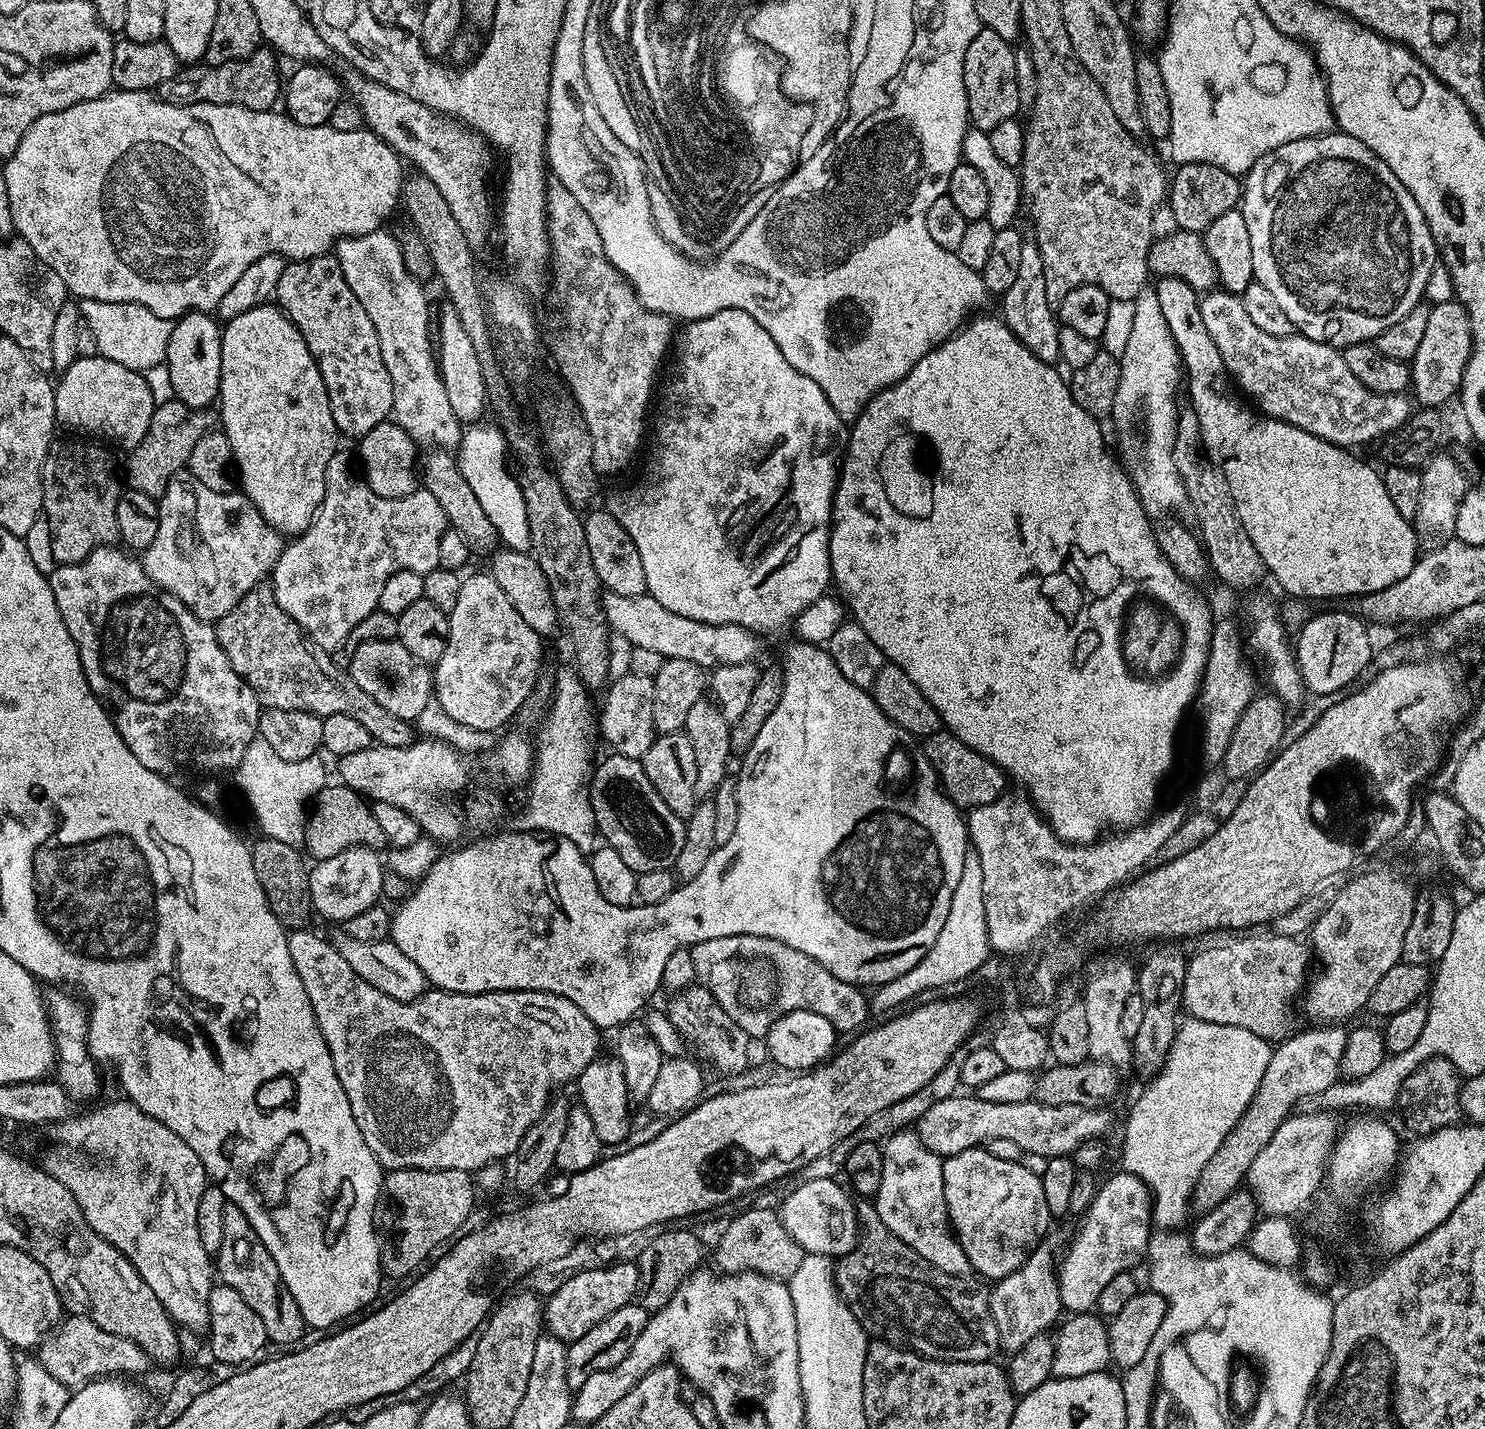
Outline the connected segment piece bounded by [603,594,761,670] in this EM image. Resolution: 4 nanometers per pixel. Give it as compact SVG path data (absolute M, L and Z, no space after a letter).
M608 594L603 597L603 601L611 631L624 634L633 648L655 650L657 654L662 654L665 660L672 660L675 656L686 658L686 662L694 662L705 670L722 664L737 664L757 659L756 651L760 648L761 637L748 628L737 624L707 624L694 618L682 618L682 614L666 610L662 602L647 594L634 598Z

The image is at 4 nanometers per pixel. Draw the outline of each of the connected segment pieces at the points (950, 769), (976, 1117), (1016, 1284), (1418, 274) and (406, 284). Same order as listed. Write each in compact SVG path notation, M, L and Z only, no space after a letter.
M941 730L923 741L924 753L928 760L936 768L936 775L940 778L940 787L947 794L957 808L971 810L978 806L986 806L990 802L999 800L1005 795L1004 780L1006 773L990 758L970 750L966 742L962 742L950 731Z
M979 1094L964 1095L968 1096L944 1096L920 1116L918 1139L942 1158L986 1146L994 1138L1015 1142L1027 1155L1072 1156L1087 1140L1100 1140L1112 1124L1111 1114L1103 1107L1046 1106L1035 1098L1026 1102L986 1102Z
M1048 1243L1037 1244L1021 1268L1014 1270L1014 1274L995 1281L993 1288L996 1289L991 1289L990 1307L1000 1331L1000 1347L1005 1353L1018 1351L1026 1346L1026 1342L1030 1342L1030 1338L1047 1333L1061 1319L1060 1312L1062 1313L1064 1303L1060 1297L1058 1252L1056 1256L1055 1246Z
M1333 130L1326 136L1311 136L1286 142L1273 152L1258 158L1252 169L1243 177L1242 199L1238 211L1246 218L1246 230L1250 230L1250 254L1254 254L1254 280L1270 290L1271 296L1282 306L1283 313L1290 318L1299 335L1323 344L1331 344L1341 350L1350 344L1375 341L1376 336L1386 330L1386 326L1394 326L1398 318L1406 318L1406 314L1410 314L1410 310L1414 310L1414 306L1424 300L1426 278L1430 278L1430 270L1438 262L1438 249L1430 234L1430 226L1418 202L1414 202L1410 190L1406 190L1406 186L1402 186L1402 182L1394 178L1390 166L1386 166L1386 162L1382 162L1382 158L1373 154L1361 140L1350 138L1339 130Z
M388 230L346 236L337 242L334 255L342 266L346 286L354 290L354 298L362 302L362 310L366 310L366 314L370 314L370 322L374 322L378 346L382 346L382 362L386 362L386 370L394 386L392 416L395 423L406 430L417 445L424 446L427 440L433 440L437 449L459 449L462 421L450 407L450 398L446 398L434 340L428 337L425 285L407 269L401 241L395 240Z

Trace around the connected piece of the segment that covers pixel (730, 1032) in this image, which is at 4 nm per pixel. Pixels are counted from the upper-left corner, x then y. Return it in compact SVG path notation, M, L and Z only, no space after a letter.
M691 986L675 993L671 999L666 1006L668 1018L676 1024L677 1030L682 1033L689 1045L696 1044L701 1061L709 1060L720 1072L740 1072L747 1066L750 1038L742 1030L742 1026L738 1026L734 1018L730 1018L726 1010L722 1010L710 989Z

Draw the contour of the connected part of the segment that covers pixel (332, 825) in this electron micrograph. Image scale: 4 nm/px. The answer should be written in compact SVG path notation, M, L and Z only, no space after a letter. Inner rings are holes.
M339 782L327 783L313 799L307 815L304 848L315 861L332 858L342 850L364 847L375 852L389 847L388 836L374 816L371 805L359 792ZM311 855L311 856L310 856Z

